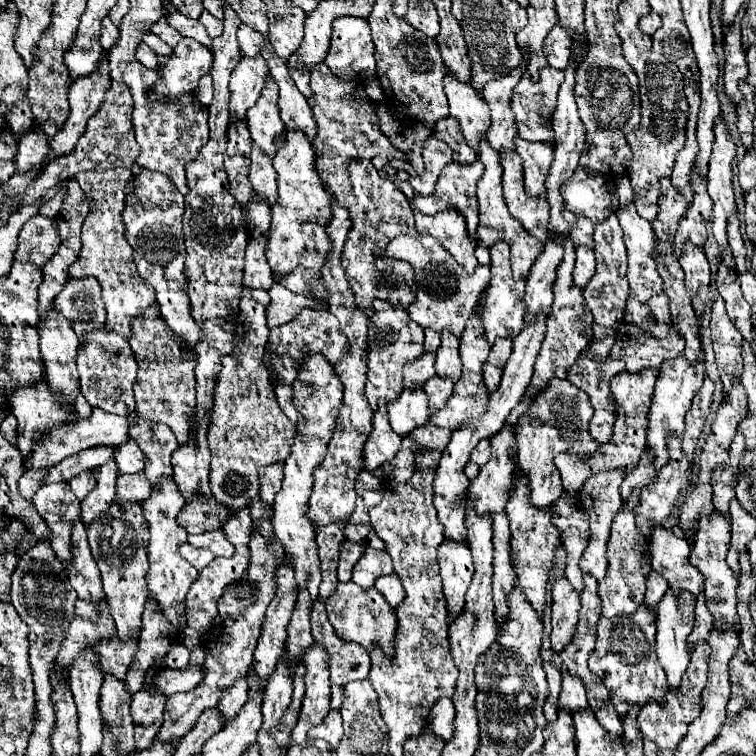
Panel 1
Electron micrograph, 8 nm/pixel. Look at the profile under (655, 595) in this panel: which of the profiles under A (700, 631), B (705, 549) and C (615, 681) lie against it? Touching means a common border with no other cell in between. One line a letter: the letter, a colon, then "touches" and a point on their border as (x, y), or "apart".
A: apart
B: apart
C: touches (649, 610)

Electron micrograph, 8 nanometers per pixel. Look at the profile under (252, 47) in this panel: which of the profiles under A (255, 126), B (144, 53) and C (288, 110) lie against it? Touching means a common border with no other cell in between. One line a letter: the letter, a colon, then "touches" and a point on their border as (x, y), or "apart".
A: apart
B: apart
C: touches (260, 46)

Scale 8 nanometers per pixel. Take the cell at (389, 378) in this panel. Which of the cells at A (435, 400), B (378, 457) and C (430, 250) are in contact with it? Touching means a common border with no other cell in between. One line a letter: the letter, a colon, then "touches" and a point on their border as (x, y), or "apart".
A: apart
B: touches (380, 401)
C: touches (413, 319)

